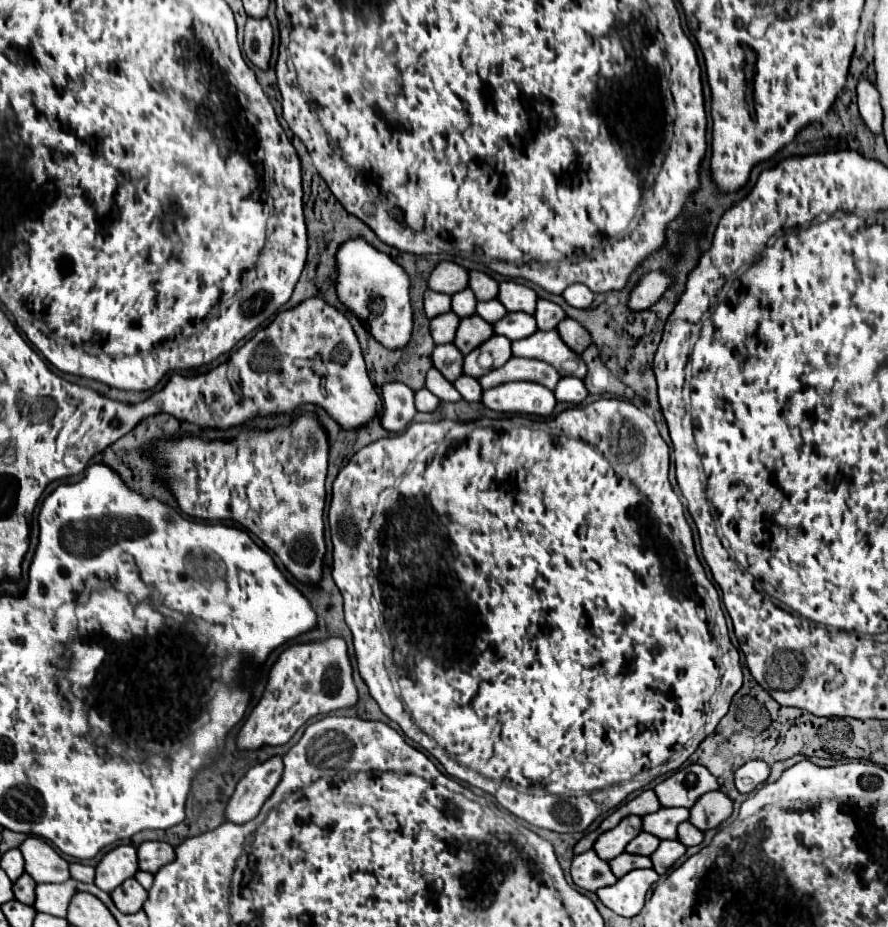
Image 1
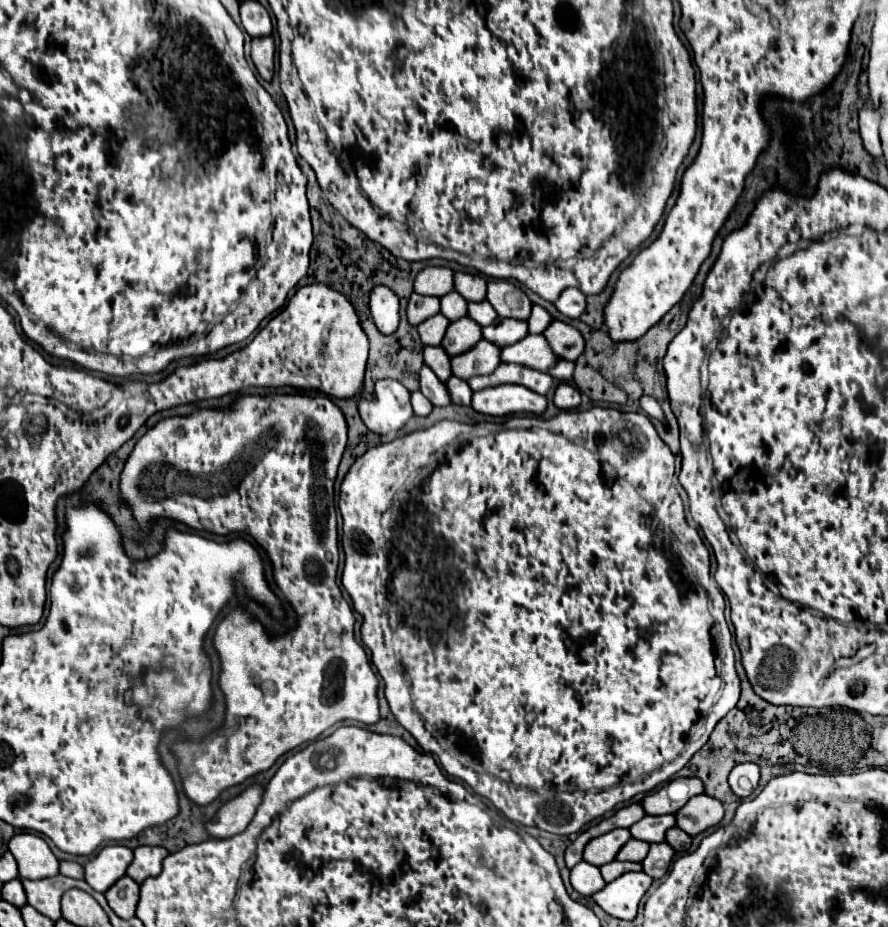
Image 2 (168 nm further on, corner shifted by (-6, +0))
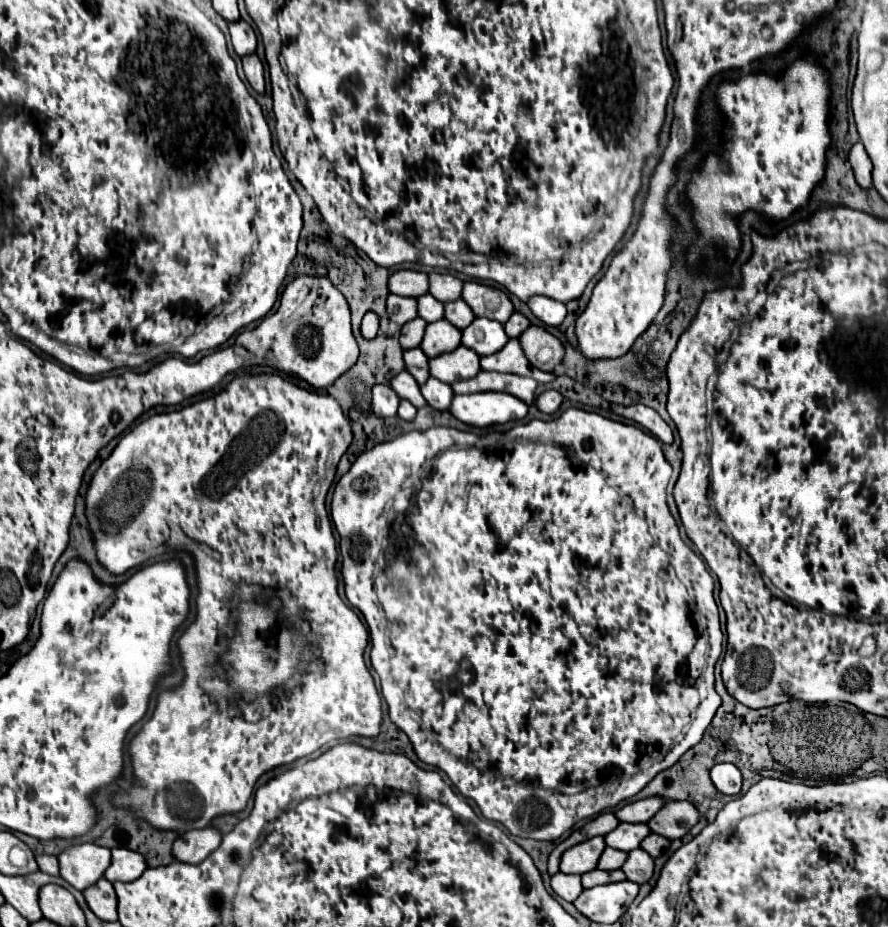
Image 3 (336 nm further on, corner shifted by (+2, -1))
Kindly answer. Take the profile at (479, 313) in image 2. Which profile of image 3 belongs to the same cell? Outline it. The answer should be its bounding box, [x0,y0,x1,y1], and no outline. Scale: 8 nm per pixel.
[443,300,475,330]

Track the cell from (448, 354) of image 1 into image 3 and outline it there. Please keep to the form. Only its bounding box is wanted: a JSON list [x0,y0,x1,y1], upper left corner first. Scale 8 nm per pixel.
[403,348,429,384]

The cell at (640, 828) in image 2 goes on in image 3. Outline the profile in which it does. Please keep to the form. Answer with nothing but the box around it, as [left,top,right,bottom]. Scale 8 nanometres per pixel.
[605,824,649,852]

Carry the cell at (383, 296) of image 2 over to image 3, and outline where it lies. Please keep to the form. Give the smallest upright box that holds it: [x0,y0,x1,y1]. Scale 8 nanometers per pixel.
[361,312,379,340]

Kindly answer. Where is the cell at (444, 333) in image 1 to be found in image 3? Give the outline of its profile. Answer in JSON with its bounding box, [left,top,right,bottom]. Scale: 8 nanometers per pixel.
[399,318,427,350]

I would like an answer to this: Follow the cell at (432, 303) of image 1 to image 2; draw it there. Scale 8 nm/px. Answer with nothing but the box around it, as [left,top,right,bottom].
[407,293,439,325]

